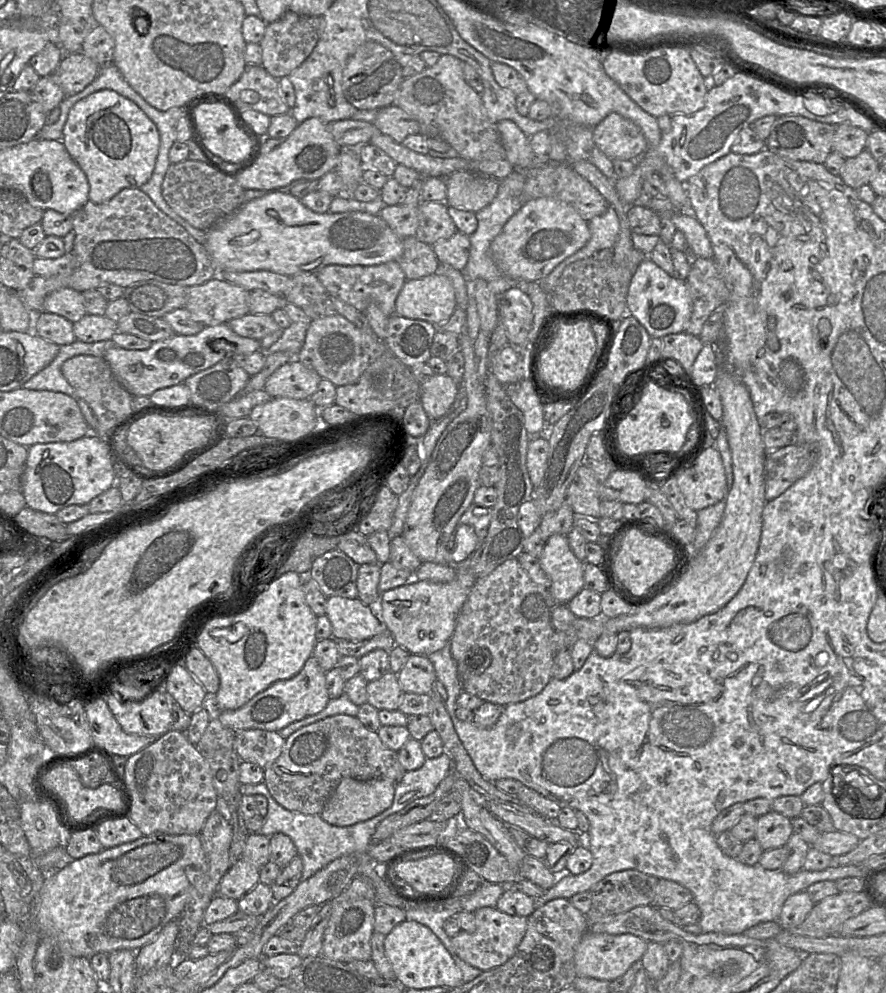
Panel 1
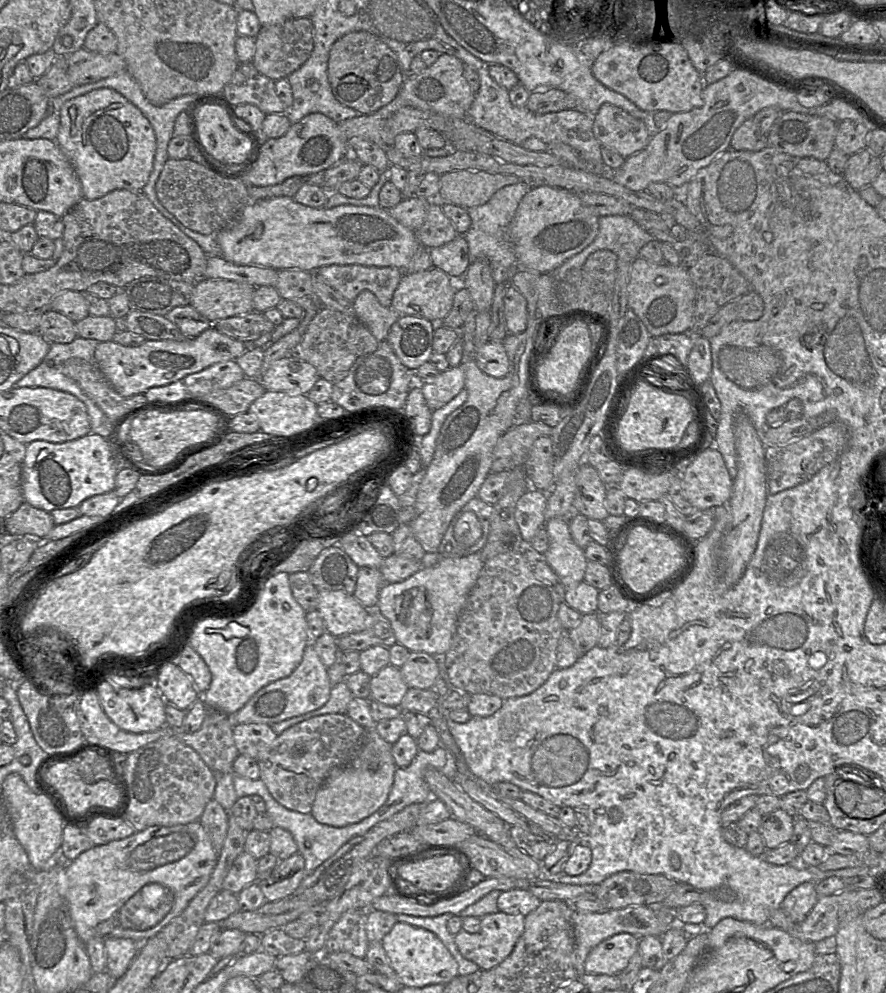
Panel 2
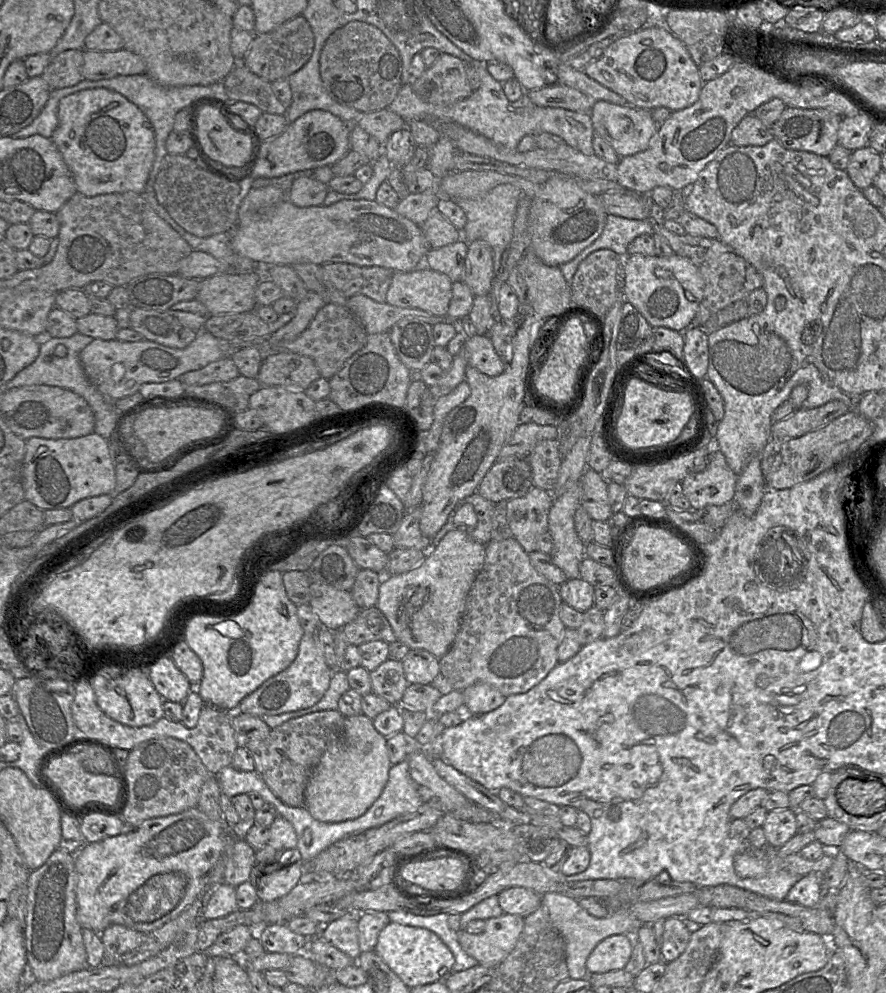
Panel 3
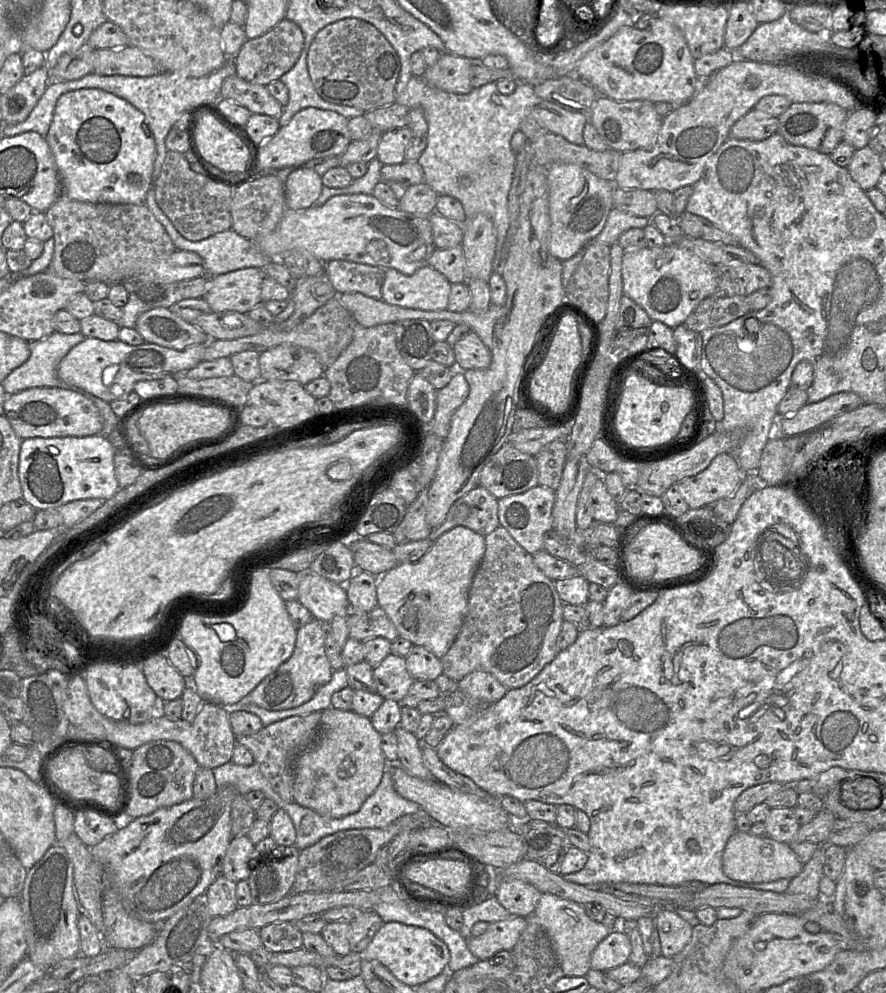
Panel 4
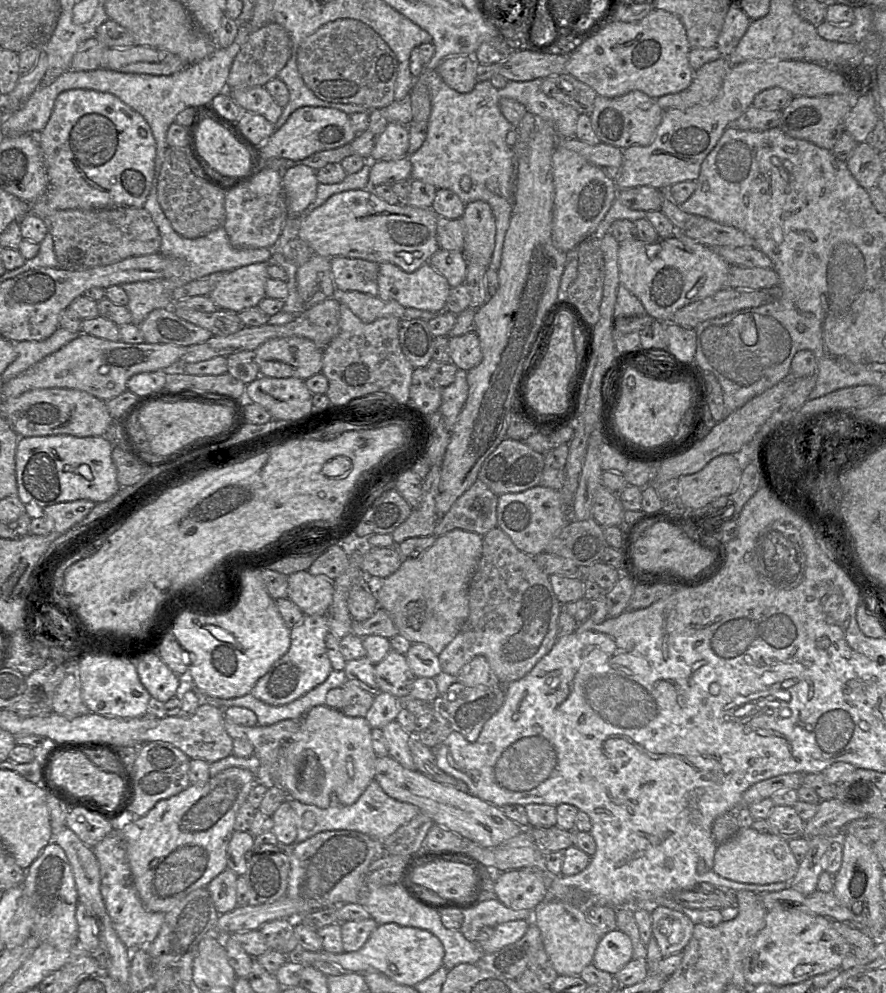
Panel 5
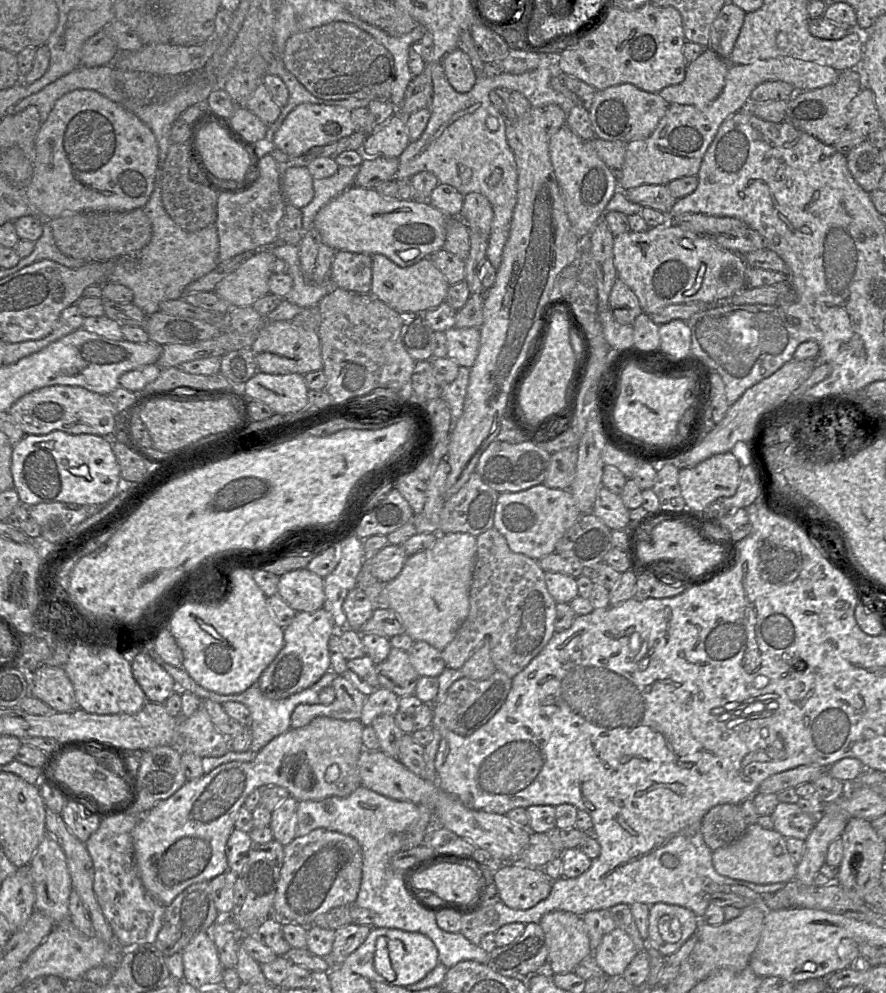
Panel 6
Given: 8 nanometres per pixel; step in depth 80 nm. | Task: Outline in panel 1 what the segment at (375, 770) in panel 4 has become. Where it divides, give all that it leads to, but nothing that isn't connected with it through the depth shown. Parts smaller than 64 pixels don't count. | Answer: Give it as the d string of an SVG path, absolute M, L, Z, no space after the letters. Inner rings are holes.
M344 778L325 803L320 816L331 825L350 826L388 809L394 793L395 784L388 780Z

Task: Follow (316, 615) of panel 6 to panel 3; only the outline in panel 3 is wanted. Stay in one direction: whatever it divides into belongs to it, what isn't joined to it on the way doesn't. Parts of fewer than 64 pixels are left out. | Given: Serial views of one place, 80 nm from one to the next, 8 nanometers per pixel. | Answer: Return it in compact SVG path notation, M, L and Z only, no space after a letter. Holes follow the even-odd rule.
M304 633L295 660L282 672L267 679L259 688L243 698L238 711L263 716L279 715L315 705L330 686L333 671L326 663L323 647L316 634Z

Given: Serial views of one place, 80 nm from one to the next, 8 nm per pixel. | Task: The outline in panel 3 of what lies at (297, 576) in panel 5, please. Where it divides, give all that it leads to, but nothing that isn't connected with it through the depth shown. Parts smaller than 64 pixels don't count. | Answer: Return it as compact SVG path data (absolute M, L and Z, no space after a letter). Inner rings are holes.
M311 582L309 605L318 615L321 626L331 631L343 629L360 611L360 607L357 605L350 591L340 590L320 582Z

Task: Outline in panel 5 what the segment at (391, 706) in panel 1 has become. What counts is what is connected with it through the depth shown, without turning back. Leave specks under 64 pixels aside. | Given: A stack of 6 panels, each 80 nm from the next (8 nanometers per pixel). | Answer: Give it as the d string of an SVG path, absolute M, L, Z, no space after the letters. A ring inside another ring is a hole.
M391 649L386 657L375 665L375 679L380 691L391 693L396 698L405 698L412 690L416 676L408 664L406 655Z

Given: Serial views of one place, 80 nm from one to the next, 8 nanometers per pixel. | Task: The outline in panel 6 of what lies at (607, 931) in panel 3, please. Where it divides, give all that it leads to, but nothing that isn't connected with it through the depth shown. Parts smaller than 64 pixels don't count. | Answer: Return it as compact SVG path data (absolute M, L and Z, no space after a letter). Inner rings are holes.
M555 910L544 914L539 925L545 934L547 961L554 975L574 972L580 961L594 953L581 916Z

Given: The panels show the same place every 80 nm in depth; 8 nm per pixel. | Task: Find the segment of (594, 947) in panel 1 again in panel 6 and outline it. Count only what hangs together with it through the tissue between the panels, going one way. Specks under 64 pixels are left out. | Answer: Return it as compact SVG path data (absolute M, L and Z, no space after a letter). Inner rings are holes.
M617 927L602 938L593 953L596 963L607 977L622 976L637 954L631 937Z

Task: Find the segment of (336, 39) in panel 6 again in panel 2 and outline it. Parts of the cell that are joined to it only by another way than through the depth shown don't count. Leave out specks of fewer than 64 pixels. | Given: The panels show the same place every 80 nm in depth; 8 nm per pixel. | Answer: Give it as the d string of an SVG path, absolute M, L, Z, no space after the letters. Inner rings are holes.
M357 31L345 34L332 45L328 79L338 102L362 115L369 115L389 104L399 94L404 72L397 55L386 43L370 32Z

